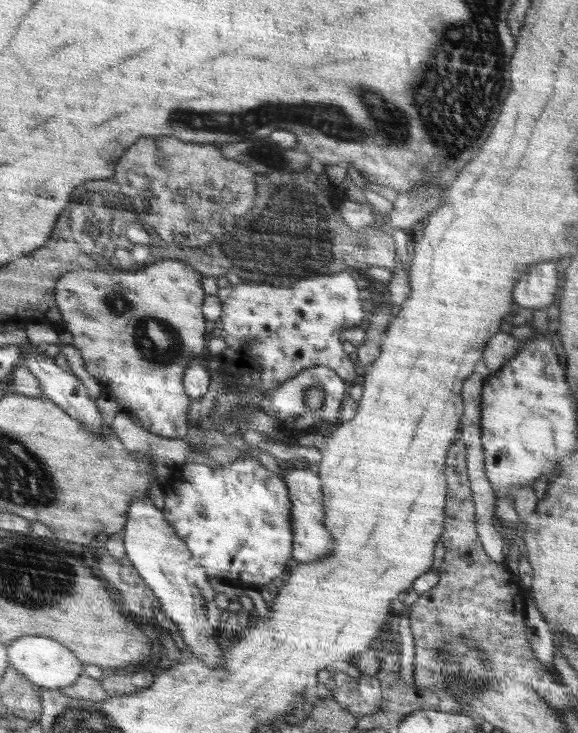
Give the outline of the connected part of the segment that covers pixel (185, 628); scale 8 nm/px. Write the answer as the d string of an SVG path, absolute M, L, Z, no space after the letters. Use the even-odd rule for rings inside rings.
M139 498L134 503L134 514L130 514L130 526L126 526L121 536L129 561L157 596L164 622L172 620L172 628L178 626L184 642L190 648L190 655L200 658L212 669L221 670L225 657L218 646L218 632L214 634L220 624L220 610L214 604L214 590L206 582L207 570L193 558L187 543L174 531L164 512L154 507L150 500Z

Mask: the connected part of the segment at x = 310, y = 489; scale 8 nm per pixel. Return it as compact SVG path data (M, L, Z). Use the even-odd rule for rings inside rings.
M303 465L293 468L283 467L282 473L284 482L289 491L289 498L292 508L292 518L295 524L295 540L293 546L294 560L298 563L321 560L332 548L334 548L334 538L325 526L325 505L324 492L322 491L322 480L319 473L310 469L305 469Z

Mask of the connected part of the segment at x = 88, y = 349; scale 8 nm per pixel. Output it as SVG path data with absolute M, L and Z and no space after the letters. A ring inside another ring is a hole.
M149 255L144 264L134 264L134 261L121 257L110 273L90 272L79 267L65 274L57 284L57 303L63 329L72 334L73 345L81 352L86 372L100 382L106 393L112 394L114 402L122 406L127 414L140 418L144 430L161 437L186 437L188 422L192 418L187 417L192 398L185 390L184 376L188 364L204 350L204 316L200 308L206 294L202 292L200 280L202 274L192 266L176 260L150 264Z

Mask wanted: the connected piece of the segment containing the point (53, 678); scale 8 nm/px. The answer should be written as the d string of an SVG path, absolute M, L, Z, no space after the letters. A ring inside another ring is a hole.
M34 635L17 638L7 646L8 666L24 675L32 684L47 689L74 685L84 674L84 663L64 643L50 637Z

